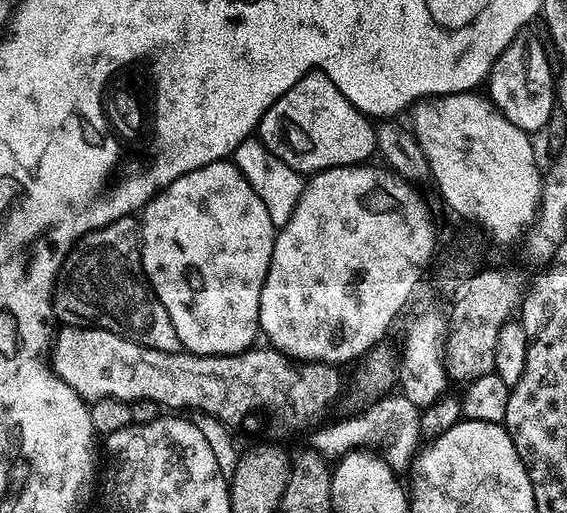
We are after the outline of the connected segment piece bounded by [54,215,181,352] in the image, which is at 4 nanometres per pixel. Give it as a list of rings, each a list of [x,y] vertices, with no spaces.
[[[135,215],[123,216],[88,232],[72,247],[60,270],[54,312],[64,326],[101,328],[154,350],[181,351],[178,330],[174,330],[166,306],[162,306],[144,273],[140,220]]]

